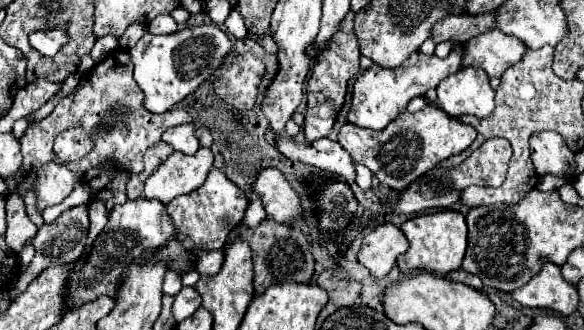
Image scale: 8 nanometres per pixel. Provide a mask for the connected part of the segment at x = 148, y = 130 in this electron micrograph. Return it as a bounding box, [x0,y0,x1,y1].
[19,50,193,182]

